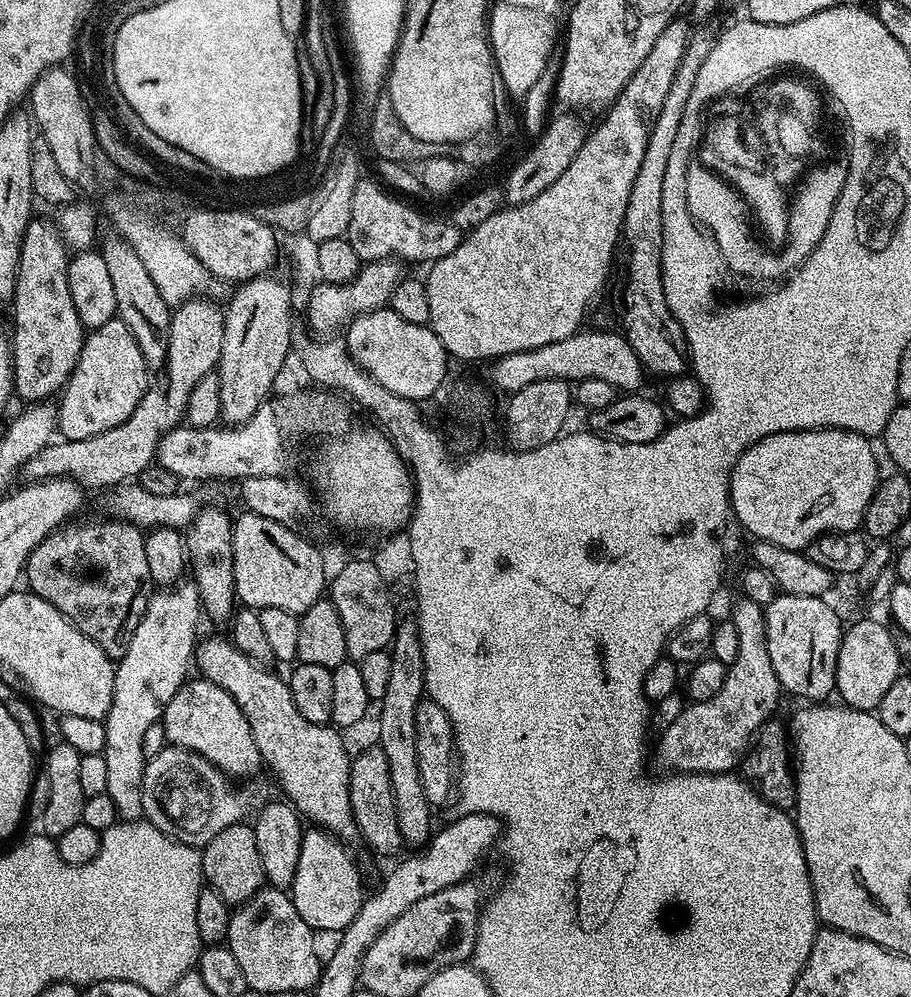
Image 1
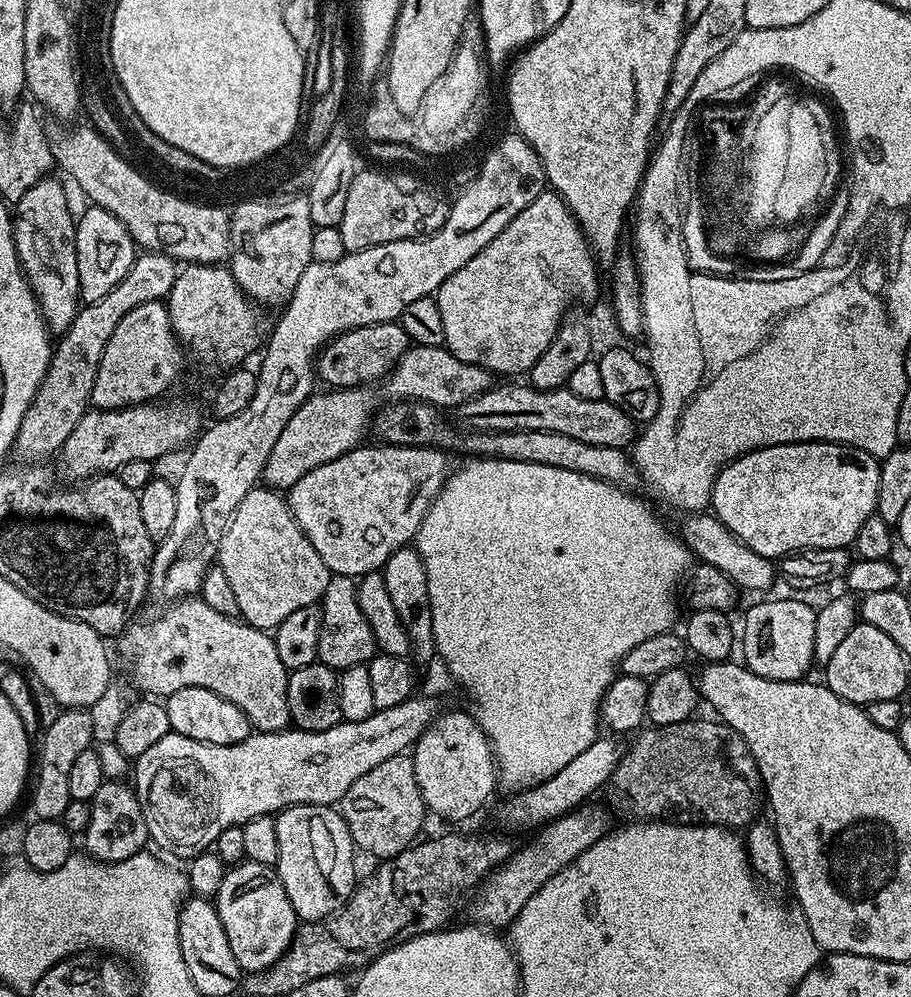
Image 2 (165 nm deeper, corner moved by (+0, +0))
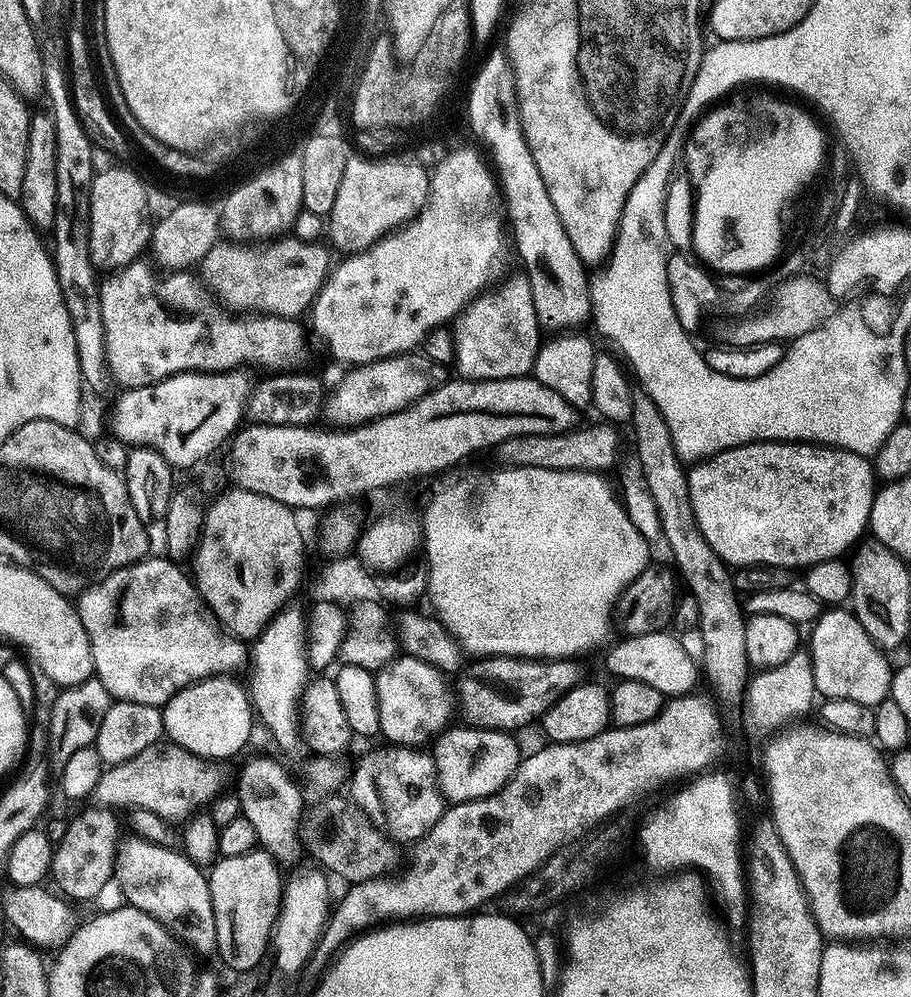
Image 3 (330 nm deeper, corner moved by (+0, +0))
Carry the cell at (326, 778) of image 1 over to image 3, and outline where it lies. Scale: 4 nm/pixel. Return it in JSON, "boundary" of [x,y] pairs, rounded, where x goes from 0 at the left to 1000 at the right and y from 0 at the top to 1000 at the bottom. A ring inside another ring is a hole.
{"boundary":[[[159,560],[142,570],[131,570],[109,586],[102,586],[88,596],[86,613],[99,644],[104,681],[116,688],[124,703],[156,704],[160,708],[176,710],[191,700],[191,696],[204,688],[216,686],[218,682],[259,676],[268,665],[273,665],[274,650],[237,621],[207,575],[205,578],[196,565],[184,560],[167,561]]]}

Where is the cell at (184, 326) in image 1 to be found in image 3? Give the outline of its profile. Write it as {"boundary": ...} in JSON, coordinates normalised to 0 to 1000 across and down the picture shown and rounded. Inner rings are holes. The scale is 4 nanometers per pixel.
{"boundary":[[[303,239],[296,244],[300,245],[283,249],[238,243],[231,255],[220,261],[218,280],[232,290],[236,300],[256,314],[333,318],[333,313],[335,316],[341,310],[351,289],[360,280],[361,250],[355,244],[337,245],[324,239]]]}

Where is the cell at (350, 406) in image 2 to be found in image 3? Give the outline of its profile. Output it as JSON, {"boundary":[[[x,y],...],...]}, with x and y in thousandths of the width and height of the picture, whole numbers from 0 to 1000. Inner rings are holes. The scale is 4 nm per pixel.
{"boundary":[[[467,355],[427,357],[425,361],[387,368],[380,372],[382,374],[374,379],[373,386],[359,394],[353,406],[355,420],[360,420],[366,430],[383,431],[424,415],[432,415],[487,386],[494,377],[491,371],[486,364],[473,361]]]}

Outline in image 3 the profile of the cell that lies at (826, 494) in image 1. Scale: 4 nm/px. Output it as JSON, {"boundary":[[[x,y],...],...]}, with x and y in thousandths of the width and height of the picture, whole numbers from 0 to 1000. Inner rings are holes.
{"boundary":[[[877,443],[816,445],[778,457],[761,469],[755,473],[755,490],[764,527],[800,568],[809,566],[813,572],[827,568],[887,572],[892,566],[923,561],[925,554],[954,533],[964,478],[954,458],[926,449]]]}

